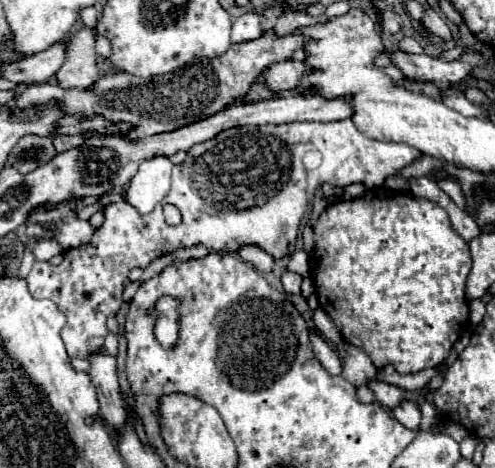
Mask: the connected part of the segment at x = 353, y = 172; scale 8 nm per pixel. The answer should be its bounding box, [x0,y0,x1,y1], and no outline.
[27,119,421,357]

